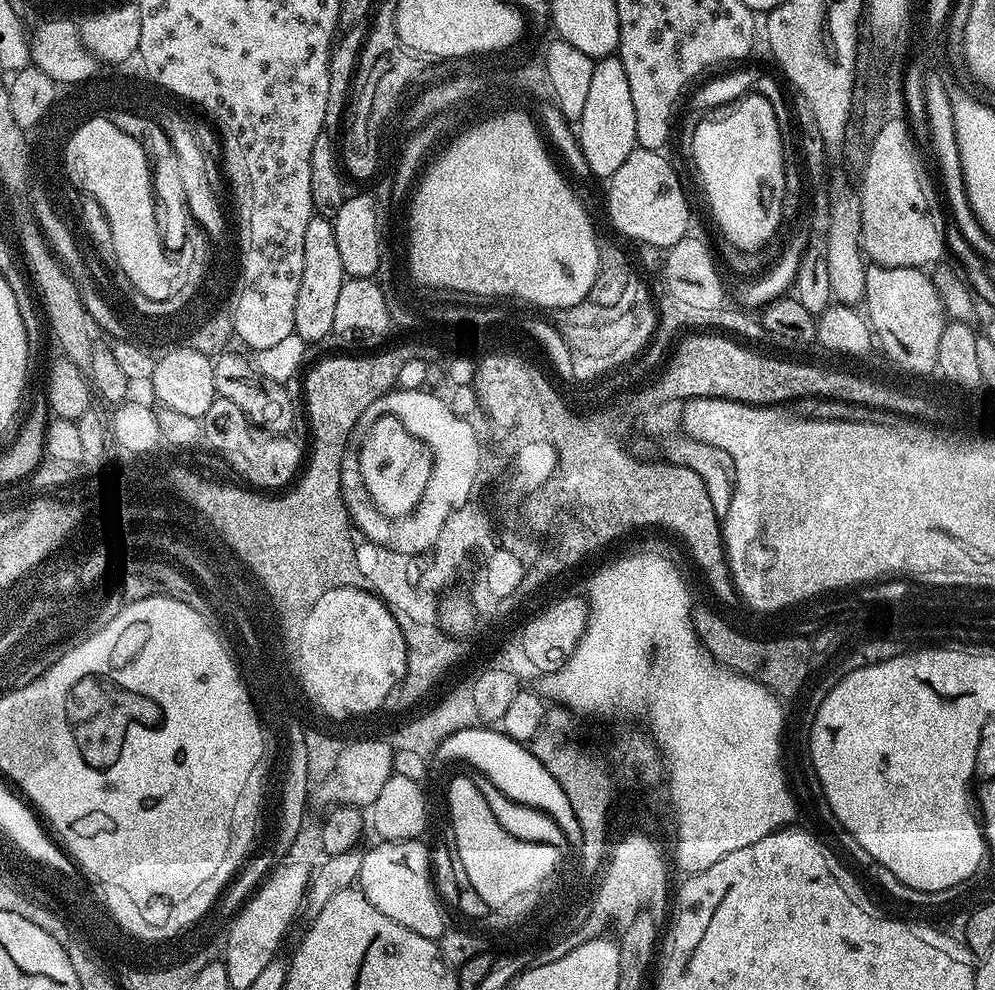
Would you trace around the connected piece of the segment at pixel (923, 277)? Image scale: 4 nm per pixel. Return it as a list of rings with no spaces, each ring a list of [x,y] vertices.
[[[872,264],[864,270],[866,319],[884,352],[908,372],[928,372],[936,368],[938,338],[946,323],[946,309],[936,289],[935,279],[919,268],[883,268]]]

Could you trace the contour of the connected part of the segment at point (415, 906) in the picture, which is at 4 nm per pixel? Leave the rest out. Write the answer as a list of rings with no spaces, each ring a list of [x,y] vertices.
[[[423,839],[376,842],[372,849],[364,852],[358,887],[374,907],[386,914],[386,918],[394,918],[394,922],[406,926],[406,930],[414,930],[414,934],[422,934],[422,938],[439,941],[446,931],[444,908],[432,885],[432,860],[424,843]]]

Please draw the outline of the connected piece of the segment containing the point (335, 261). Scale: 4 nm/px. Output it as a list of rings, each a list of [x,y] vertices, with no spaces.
[[[313,215],[306,225],[302,261],[302,283],[298,286],[298,299],[294,305],[294,333],[305,342],[329,339],[334,326],[334,309],[338,293],[345,282],[342,257],[338,241],[334,238],[334,226],[327,216]]]

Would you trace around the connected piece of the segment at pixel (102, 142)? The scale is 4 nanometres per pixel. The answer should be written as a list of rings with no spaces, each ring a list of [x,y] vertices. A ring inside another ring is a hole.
[[[89,124],[78,126],[69,140],[71,148],[65,150],[62,158],[66,166],[71,166],[71,181],[85,196],[90,196],[98,202],[98,206],[105,212],[113,232],[114,254],[121,264],[122,270],[130,278],[130,282],[141,291],[146,298],[160,300],[170,298],[177,283],[176,268],[172,265],[173,257],[165,248],[159,234],[159,222],[156,221],[157,200],[153,195],[152,169],[150,157],[145,151],[143,143],[134,142],[123,132],[116,129],[114,124]]]

